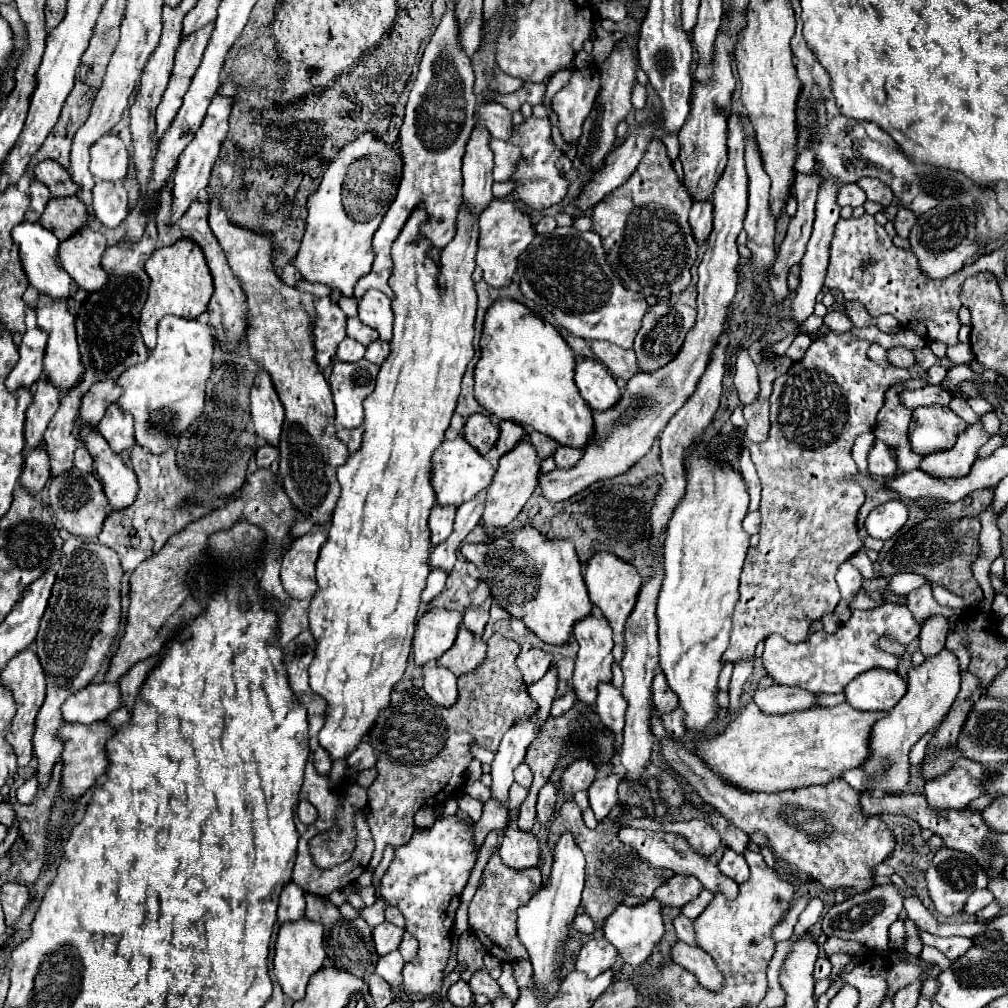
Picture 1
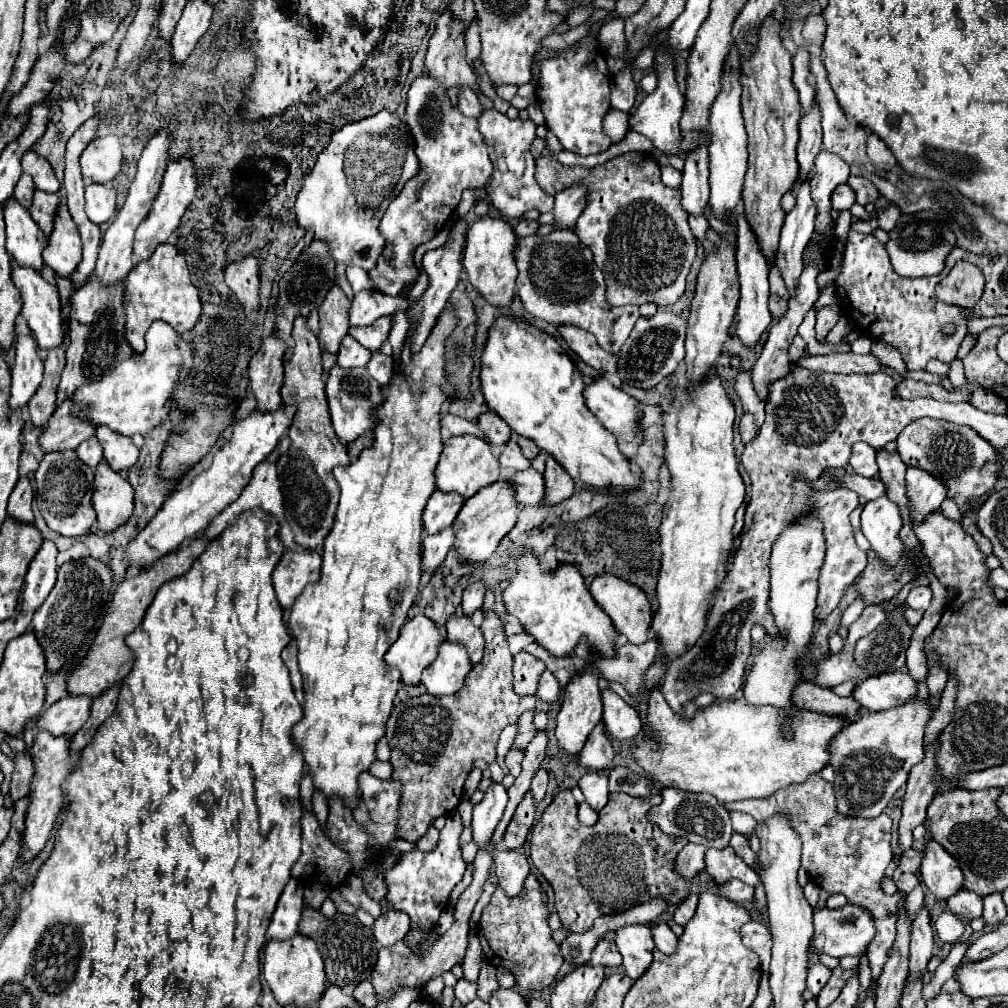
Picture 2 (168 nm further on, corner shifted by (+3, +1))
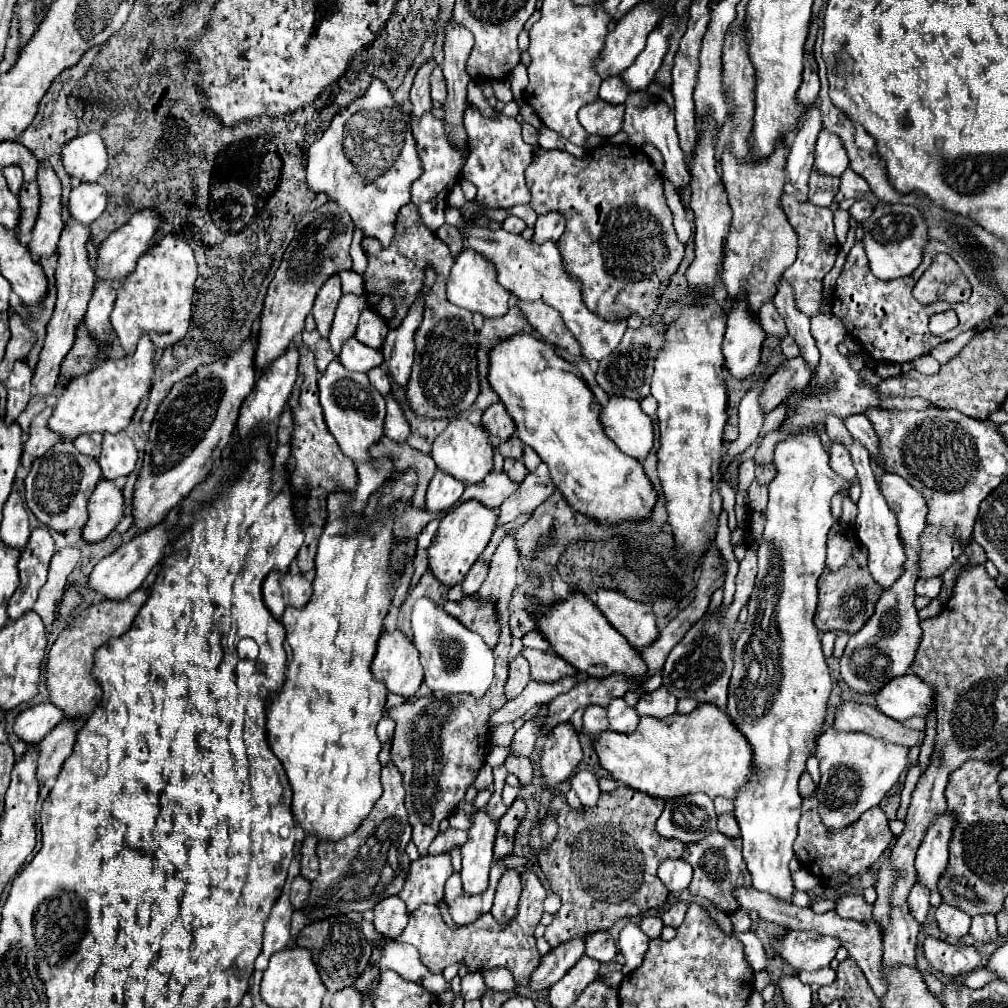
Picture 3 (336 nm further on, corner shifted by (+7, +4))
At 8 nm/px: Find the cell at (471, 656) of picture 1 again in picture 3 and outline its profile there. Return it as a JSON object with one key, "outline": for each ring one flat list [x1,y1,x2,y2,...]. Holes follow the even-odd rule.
{"outline":[[477,596,463,598,459,602,445,602,443,610,455,616,467,630,477,632,489,648,495,648,499,626,493,604,477,600]]}

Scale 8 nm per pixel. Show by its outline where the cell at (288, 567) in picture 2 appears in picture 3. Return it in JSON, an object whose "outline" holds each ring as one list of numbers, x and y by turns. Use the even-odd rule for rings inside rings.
{"outline":[[269,572,263,582,263,600,269,612,279,620,287,606,305,606,313,594,311,578,303,572]]}

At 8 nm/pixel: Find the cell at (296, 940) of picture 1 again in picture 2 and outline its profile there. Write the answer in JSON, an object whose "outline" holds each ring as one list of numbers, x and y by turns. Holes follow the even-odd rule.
{"outline":[[295,935,295,939,287,939,283,943,267,943,265,947,265,963,263,977,271,987,271,993,279,1005,295,1005,295,1007,317,1007,323,991,327,989,323,959,315,947,313,939,303,939,303,935]]}

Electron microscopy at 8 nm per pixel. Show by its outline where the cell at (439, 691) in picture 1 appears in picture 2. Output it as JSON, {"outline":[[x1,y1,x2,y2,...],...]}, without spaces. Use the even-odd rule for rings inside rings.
{"outline":[[443,637,437,647,437,657,423,671,421,681,431,695,451,695,461,691,461,687,465,685,465,677,471,669,473,663,469,659,467,647,463,643,455,643]]}

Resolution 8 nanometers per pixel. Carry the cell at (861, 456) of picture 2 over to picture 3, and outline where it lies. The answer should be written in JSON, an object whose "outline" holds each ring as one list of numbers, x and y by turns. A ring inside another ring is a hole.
{"outline":[[831,444,831,468,835,472,839,472,841,476,845,476,851,482,857,482,857,470,853,466,851,454,847,452,847,448,843,444]]}

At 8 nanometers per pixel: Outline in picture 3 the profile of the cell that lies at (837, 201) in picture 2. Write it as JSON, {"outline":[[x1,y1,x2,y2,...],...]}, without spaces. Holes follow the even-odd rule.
{"outline":[[811,172,809,180,809,200,817,206,831,206,835,202,835,194,839,192,839,178,827,174]]}

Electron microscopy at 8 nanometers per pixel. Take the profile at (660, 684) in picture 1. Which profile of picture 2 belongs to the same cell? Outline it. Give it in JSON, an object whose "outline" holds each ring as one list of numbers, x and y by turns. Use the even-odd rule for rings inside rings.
{"outline":[[659,687,649,693,649,709,647,709,647,733,643,731,643,743,637,743,631,753,633,759,643,767,643,771,653,779,659,787,677,787,681,791,691,793,711,793,719,799,719,803,733,803,743,799,757,799,775,793,775,789,787,787,791,783,803,783,807,775,819,773,825,765,829,765,831,755,827,755,827,743,845,727,843,719,831,719,827,715,815,715,813,711,793,711,789,715,789,729,793,731,793,739,785,739,783,721,785,711,773,707,747,707,743,701,721,701,711,703,705,709,699,709,695,717,683,719,673,713,673,709,663,699]]}

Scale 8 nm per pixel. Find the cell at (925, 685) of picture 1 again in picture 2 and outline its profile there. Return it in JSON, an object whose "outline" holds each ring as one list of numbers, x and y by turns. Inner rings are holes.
{"outline":[[919,699,905,703,903,707,889,709,889,711,879,711,879,713,865,713,863,719,843,727,829,743,829,753,831,753,831,765,835,769,835,801,837,801,837,811,841,815,849,817,877,817,883,813,895,791,907,783,909,771,913,765,917,765,923,759,923,731,933,713,931,703,927,701,921,705]]}

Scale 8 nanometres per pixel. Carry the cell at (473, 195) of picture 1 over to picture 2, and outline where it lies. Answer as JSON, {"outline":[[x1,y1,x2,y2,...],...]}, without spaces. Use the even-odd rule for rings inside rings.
{"outline":[[465,219,457,221,457,225,453,227,453,231,451,231,451,235,449,235,449,239,447,239,447,243,445,243,445,247,427,251,425,257,423,257,423,269,425,269,425,273,427,273,427,277,429,277,429,285,427,285,425,293,423,293,419,299,415,299,415,301,409,305,409,309,405,311,409,325,415,325,415,329,411,331,411,337,409,337,409,339,411,339,411,353,415,353,415,351,419,351,419,349,423,347,423,343,427,341,431,329,435,327,437,317,439,317,439,313,443,311,443,307,445,307,445,303,447,303,451,291,455,289,457,281,461,279,461,271,463,271,463,265,461,265,461,249,463,249,463,245,465,245,465,231,467,231,467,227,469,227,469,225,467,225]]}

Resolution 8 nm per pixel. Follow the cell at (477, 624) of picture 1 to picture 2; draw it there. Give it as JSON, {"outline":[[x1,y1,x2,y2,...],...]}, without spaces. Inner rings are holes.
{"outline":[[477,581,477,583,471,583,465,591,463,591,463,613,465,615,473,615,475,611,481,609,483,605,483,593,485,593,485,583,483,581]]}

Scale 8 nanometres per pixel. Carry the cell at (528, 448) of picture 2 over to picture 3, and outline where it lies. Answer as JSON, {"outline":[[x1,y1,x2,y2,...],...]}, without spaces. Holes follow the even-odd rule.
{"outline":[[511,436,509,440,505,440,503,444,499,444,499,450,505,458,515,458,515,460,521,460,523,456,523,442,517,438,517,436]]}

